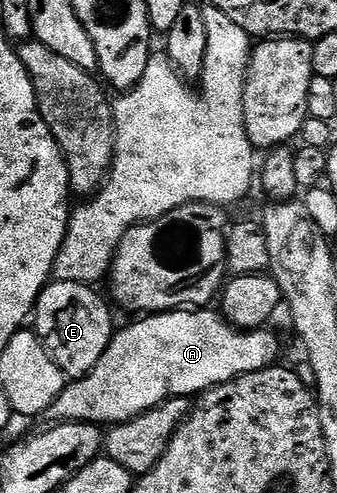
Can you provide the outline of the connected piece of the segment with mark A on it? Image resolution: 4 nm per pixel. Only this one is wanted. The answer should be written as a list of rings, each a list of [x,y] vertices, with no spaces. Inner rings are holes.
[[[186,308],[184,310],[166,310],[164,314],[150,314],[148,316],[138,317],[138,322],[133,322],[130,326],[125,326],[114,333],[109,346],[103,352],[103,356],[99,356],[99,364],[95,364],[95,368],[91,368],[91,372],[87,372],[83,377],[70,381],[66,385],[64,392],[51,404],[51,408],[47,412],[47,418],[50,423],[58,422],[92,422],[94,424],[120,424],[122,422],[130,422],[133,418],[137,418],[143,412],[147,412],[151,408],[155,408],[159,404],[169,401],[170,398],[189,398],[190,396],[200,396],[205,391],[210,390],[213,386],[222,386],[225,382],[235,380],[244,374],[251,372],[259,372],[263,368],[274,365],[278,361],[277,358],[281,354],[281,342],[272,334],[272,329],[262,328],[260,330],[238,330],[237,327],[225,319],[225,315],[213,308]]]

